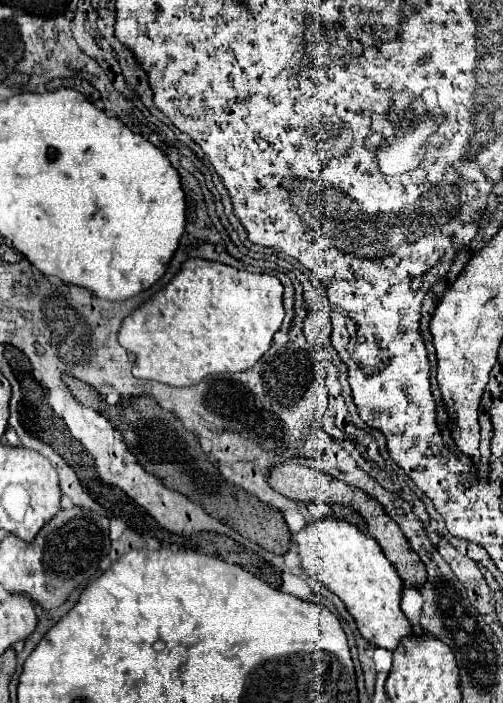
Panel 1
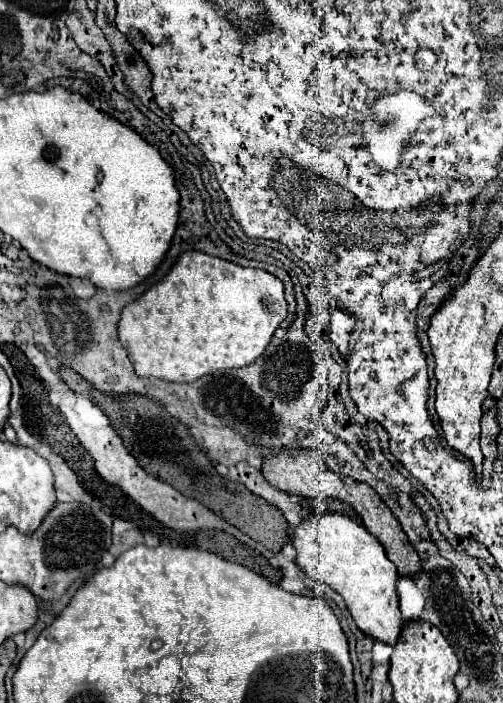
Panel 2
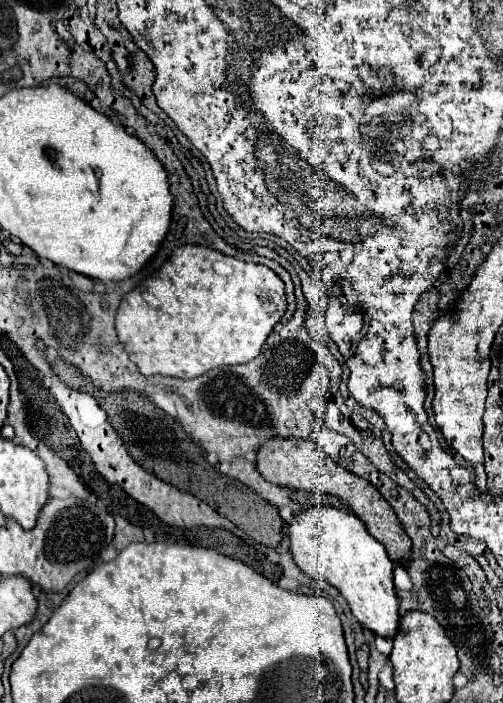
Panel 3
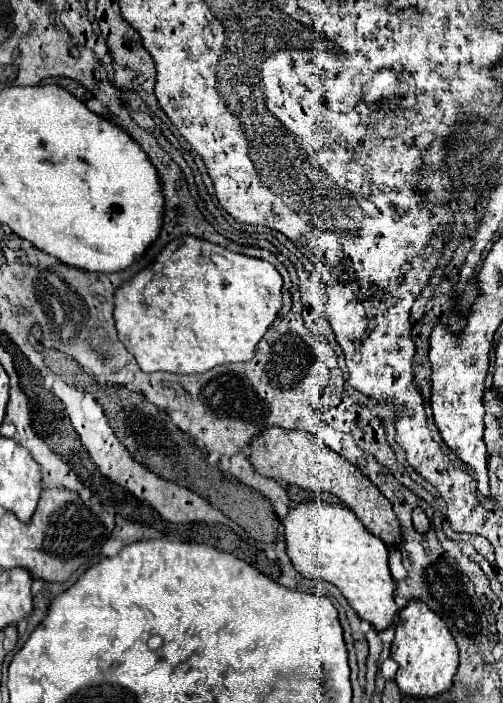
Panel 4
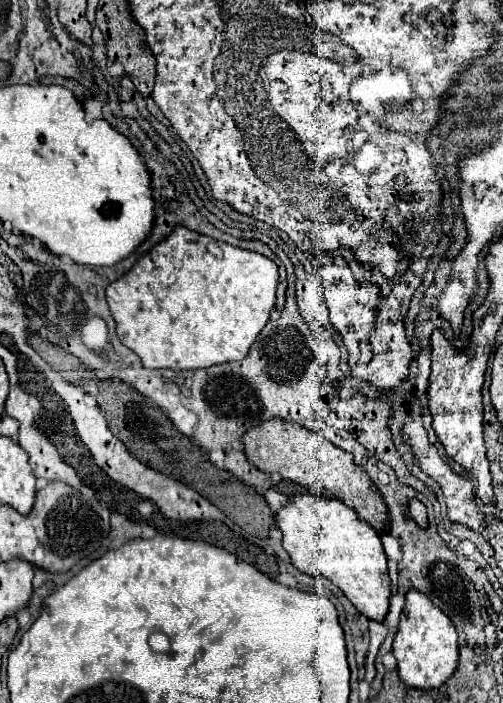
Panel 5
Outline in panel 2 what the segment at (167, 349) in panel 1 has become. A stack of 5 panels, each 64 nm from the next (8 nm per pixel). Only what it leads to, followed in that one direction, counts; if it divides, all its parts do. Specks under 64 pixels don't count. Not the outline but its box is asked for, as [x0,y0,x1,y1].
[118,250,284,382]

